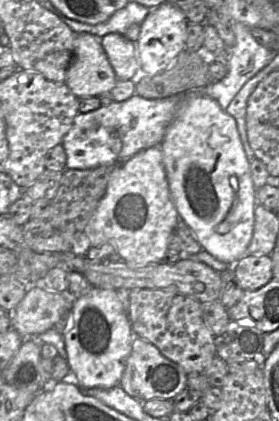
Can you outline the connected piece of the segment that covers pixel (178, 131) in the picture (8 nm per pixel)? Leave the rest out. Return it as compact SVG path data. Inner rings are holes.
M198 91L183 95L176 115L160 144L171 198L180 219L193 230L202 250L233 268L246 254L254 231L257 189L252 180L250 162L246 157L236 120L217 101Z

